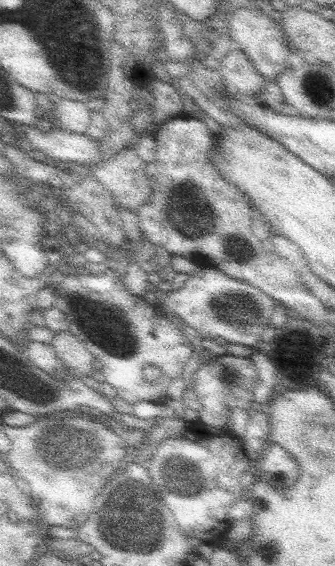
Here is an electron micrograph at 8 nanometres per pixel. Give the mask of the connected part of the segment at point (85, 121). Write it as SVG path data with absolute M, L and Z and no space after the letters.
M60 100L56 104L54 112L54 124L60 130L72 132L72 134L86 134L90 126L92 112L86 108L82 102L70 102L70 100Z

